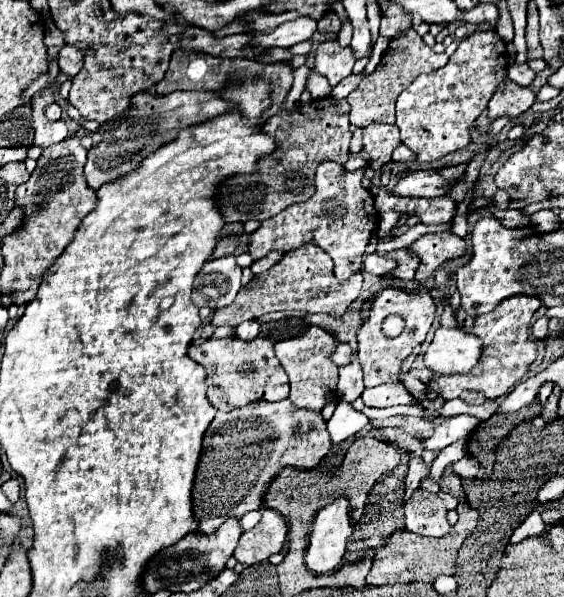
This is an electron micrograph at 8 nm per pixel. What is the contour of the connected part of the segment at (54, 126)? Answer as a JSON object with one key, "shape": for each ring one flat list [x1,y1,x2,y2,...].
{"shape":[[57,83,43,93,41,99,37,99,35,103,31,103,33,109,33,129,35,129,35,145,39,145,41,149,53,145,53,143,61,143,67,137,67,127,61,127,61,123,53,123,45,119,43,109,53,103,53,95,57,91]]}

